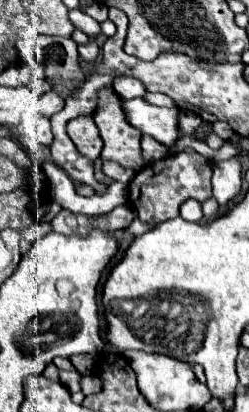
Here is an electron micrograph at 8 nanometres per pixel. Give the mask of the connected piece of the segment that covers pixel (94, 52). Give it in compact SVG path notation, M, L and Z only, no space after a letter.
M89 42L89 44L85 44L85 46L79 46L79 54L81 54L81 58L85 60L85 62L89 62L89 64L93 64L95 60L97 60L97 56L99 56L99 46L97 46L97 42Z

